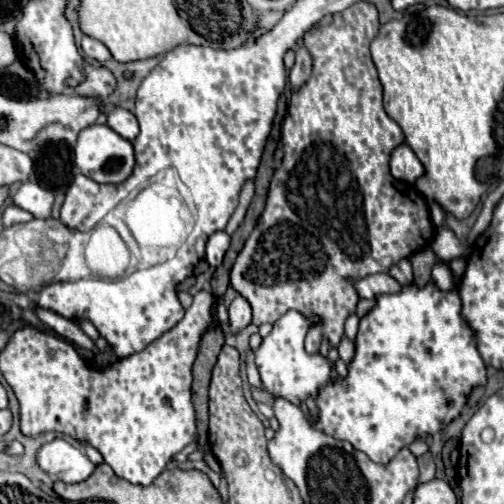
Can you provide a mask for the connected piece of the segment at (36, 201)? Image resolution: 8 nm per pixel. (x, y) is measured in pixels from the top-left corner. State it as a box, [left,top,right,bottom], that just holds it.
[12,179,54,219]

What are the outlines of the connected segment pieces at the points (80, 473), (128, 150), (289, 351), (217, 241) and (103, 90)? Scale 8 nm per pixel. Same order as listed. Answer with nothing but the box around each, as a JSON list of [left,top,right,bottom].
[[38,439,96,483],[74,125,134,183],[254,311,332,405],[206,231,230,267],[76,65,116,99]]

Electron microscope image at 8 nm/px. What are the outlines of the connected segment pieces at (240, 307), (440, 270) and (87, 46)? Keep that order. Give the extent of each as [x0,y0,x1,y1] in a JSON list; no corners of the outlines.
[[228,295,252,335],[432,263,454,289],[82,37,112,63]]

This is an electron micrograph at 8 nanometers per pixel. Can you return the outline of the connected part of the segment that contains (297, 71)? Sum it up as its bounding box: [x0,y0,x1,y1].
[290,45,312,89]

